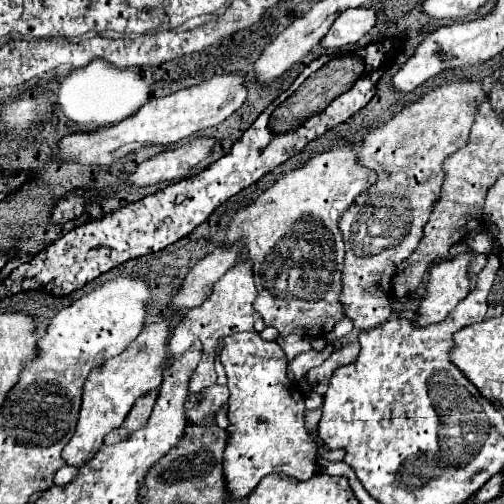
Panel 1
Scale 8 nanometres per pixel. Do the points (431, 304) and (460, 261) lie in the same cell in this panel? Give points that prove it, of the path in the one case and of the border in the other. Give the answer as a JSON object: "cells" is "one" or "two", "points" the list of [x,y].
{"cells":"one","points":[[451,282]]}

